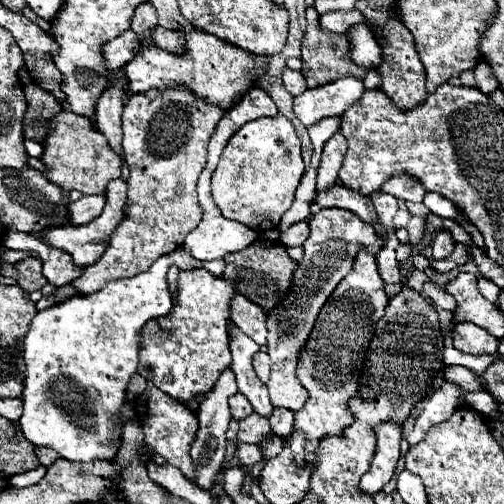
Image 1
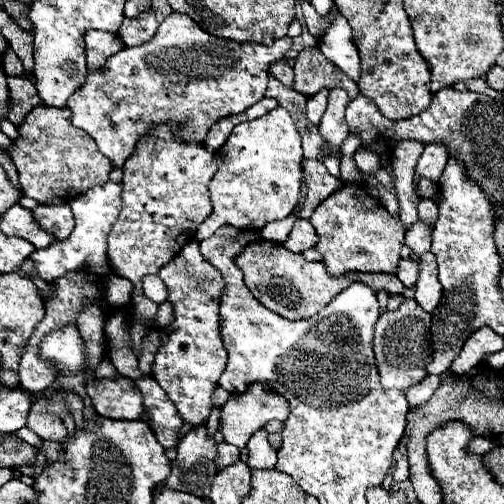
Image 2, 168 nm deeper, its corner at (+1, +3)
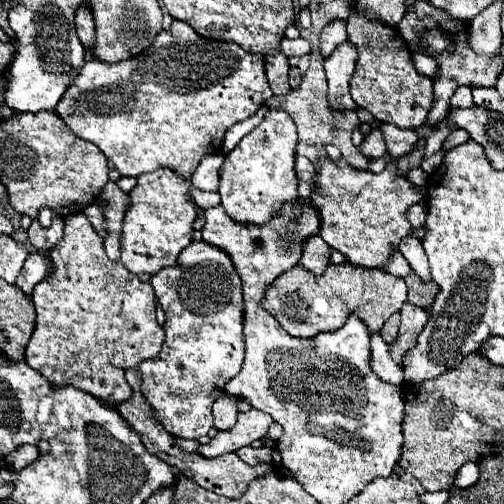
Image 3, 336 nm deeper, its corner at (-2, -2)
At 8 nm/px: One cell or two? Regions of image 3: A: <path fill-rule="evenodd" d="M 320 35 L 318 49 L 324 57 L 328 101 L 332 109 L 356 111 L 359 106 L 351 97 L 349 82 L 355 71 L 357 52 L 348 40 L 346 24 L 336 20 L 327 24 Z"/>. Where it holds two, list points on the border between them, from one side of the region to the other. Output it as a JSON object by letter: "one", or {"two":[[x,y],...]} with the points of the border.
{"A":{"two":[[347,40],[340,43],[324,58]]}}

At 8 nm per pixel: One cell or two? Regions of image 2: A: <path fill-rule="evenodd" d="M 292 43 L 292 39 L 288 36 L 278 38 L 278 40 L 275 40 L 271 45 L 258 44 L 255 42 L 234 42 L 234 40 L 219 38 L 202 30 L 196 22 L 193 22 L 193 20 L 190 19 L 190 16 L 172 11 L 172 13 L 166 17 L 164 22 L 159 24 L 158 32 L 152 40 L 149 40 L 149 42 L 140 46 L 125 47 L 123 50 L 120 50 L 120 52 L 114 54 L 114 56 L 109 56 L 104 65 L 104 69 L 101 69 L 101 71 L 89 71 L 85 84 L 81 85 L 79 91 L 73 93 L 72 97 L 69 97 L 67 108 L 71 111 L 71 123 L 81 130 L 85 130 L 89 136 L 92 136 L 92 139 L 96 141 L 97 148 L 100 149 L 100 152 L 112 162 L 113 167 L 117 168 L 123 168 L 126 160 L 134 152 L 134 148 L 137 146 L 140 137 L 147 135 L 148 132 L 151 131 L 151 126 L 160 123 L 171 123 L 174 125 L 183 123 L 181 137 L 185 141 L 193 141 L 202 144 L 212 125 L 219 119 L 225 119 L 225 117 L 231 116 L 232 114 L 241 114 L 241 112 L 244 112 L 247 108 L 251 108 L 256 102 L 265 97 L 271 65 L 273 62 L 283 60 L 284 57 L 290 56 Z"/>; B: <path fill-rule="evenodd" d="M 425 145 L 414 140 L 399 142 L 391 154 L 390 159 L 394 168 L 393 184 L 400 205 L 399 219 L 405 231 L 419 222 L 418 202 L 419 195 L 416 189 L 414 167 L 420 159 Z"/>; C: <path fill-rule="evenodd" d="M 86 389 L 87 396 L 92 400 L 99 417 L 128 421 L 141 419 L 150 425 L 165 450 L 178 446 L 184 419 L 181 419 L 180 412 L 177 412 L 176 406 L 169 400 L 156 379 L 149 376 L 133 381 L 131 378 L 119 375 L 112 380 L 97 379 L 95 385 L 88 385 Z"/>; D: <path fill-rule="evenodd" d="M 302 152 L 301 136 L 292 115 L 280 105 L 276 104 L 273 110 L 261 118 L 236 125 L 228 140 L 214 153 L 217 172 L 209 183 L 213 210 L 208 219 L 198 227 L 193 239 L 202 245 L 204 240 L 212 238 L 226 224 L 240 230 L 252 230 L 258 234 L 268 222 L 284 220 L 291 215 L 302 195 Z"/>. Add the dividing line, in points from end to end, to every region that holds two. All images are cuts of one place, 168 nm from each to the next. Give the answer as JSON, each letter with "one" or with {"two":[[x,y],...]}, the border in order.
{"A":"one","B":"one","C":{"two":[[135,381],[134,385],[142,396],[143,410],[140,414],[141,418]]},"D":"one"}

